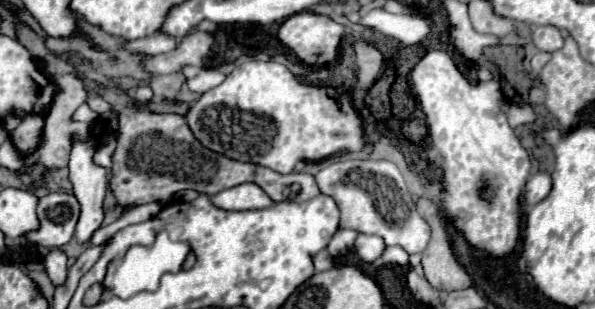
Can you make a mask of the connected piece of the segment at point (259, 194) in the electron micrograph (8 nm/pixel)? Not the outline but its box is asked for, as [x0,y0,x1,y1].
[212,182,274,210]

